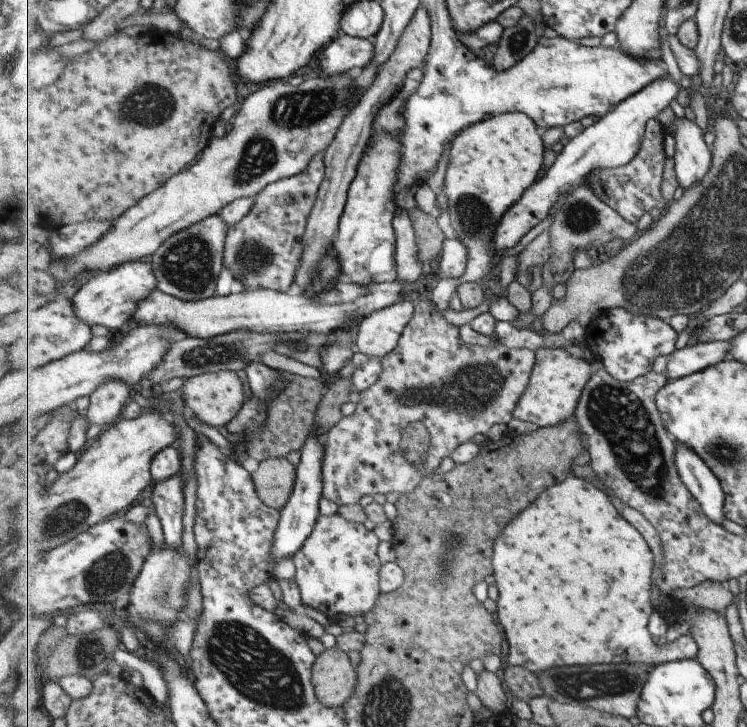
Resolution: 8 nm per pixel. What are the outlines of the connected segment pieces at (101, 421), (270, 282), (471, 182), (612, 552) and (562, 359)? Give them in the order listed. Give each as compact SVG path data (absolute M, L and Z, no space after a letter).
M121 380L101 384L98 390L90 395L90 405L86 410L90 423L101 429L118 423L130 400L131 390L132 388Z
M326 152L317 153L305 172L267 186L253 198L255 204L251 212L239 224L229 227L224 266L231 270L238 285L245 282L245 286L265 286L287 292L295 284L304 257L308 218L326 177L325 155Z
M501 114L491 116L489 120L485 118L463 130L452 143L443 192L450 200L448 212L455 236L467 245L470 252L467 272L461 278L463 282L483 282L491 274L497 260L494 250L496 228L504 214L524 196L527 189L536 184L535 180L543 168L545 146L541 128L527 114Z
M571 475L562 483L549 487L543 491L517 518L513 519L496 540L494 549L494 572L499 572L499 580L503 580L503 586L496 586L501 590L501 598L498 597L499 610L497 619L502 628L505 629L509 641L509 666L523 666L531 672L538 673L549 669L561 668L561 666L585 666L585 664L607 665L613 662L616 665L621 663L644 663L646 665L659 665L670 658L673 661L697 658L697 642L689 633L684 634L671 643L669 651L655 644L656 638L649 632L649 616L653 614L652 602L652 574L654 571L655 555L645 537L629 522L625 516L617 512L613 502L609 500L607 493L599 490L597 486L585 482L579 477Z
M564 349L534 350L537 362L533 366L529 388L514 410L514 418L527 420L537 426L553 426L575 418L585 387L591 380L591 362L573 356Z

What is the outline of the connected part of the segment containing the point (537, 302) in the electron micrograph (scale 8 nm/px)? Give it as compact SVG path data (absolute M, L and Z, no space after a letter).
M577 187L573 192L563 194L558 204L554 208L554 221L549 227L551 245L551 257L549 261L542 265L543 284L532 294L532 308L526 313L520 313L513 326L525 330L531 328L543 314L549 310L549 307L555 303L551 295L551 288L557 283L566 283L571 278L575 270L573 264L573 252L577 249L588 249L591 246L597 246L600 249L607 242L620 238L624 244L633 241L642 231L634 222L625 220L614 208L611 208L606 202L603 202L599 195L590 187Z

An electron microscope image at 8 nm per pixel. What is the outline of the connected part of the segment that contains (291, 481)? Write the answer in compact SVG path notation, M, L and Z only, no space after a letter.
M273 457L259 463L252 478L266 506L283 509L288 504L296 485L296 467L285 457Z

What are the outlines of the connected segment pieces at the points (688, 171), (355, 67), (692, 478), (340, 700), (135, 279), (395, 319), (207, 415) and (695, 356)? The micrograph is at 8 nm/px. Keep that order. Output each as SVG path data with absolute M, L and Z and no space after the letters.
M675 117L665 128L675 140L676 178L684 190L690 189L708 175L712 149L705 142L705 133L699 124L689 118Z
M343 32L320 54L320 70L327 76L346 75L364 69L375 56L373 39L352 37Z
M676 446L676 467L680 479L704 507L705 514L721 525L725 517L725 493L721 481L709 465L690 446Z
M338 646L323 651L313 667L312 683L317 698L328 707L342 707L355 693L358 672Z
M148 259L125 262L107 272L100 271L97 276L79 288L73 296L73 306L79 314L77 318L81 318L83 322L89 322L91 326L102 325L117 332L133 318L137 306L145 298L149 298L149 294L153 294L153 290L157 290L159 284L156 271Z
M416 299L399 301L372 312L358 326L356 350L372 357L385 358L399 344L405 327L413 320Z
M232 371L204 373L203 375L189 377L180 391L187 412L197 416L201 422L215 427L215 429L233 422L246 401L245 388L243 388L239 376Z
M710 341L699 343L697 346L675 351L667 358L667 376L669 381L676 381L687 375L715 366L730 358L731 341Z

